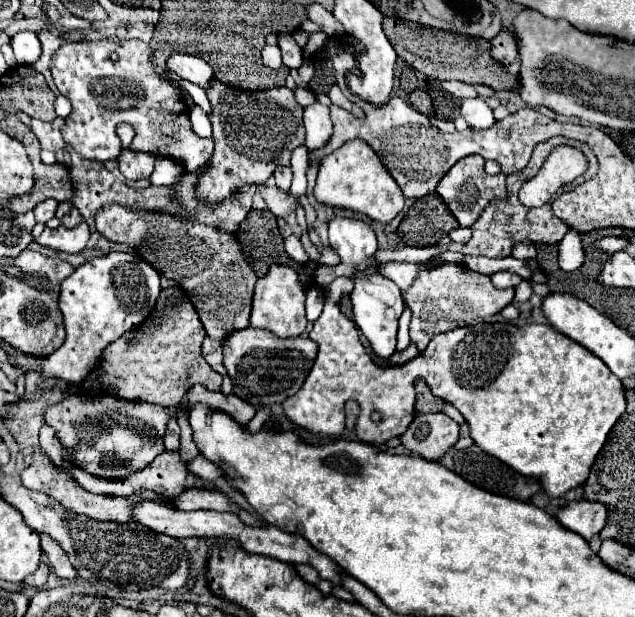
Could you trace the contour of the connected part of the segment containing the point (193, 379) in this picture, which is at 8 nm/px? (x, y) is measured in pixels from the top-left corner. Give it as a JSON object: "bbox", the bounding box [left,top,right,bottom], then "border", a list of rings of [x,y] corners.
{"bbox":[81,285,223,407],"border":[[[175,285],[175,287],[161,289],[155,305],[157,307],[143,321],[143,325],[127,331],[125,335],[121,335],[117,341],[113,341],[109,347],[103,349],[99,365],[81,383],[85,389],[85,393],[81,393],[83,397],[93,397],[95,393],[107,389],[107,393],[111,393],[123,401],[145,401],[145,403],[153,403],[153,405],[161,405],[161,407],[173,407],[173,405],[179,405],[179,399],[183,399],[183,395],[195,383],[207,387],[211,391],[221,391],[223,377],[217,371],[213,371],[211,367],[207,367],[207,361],[201,355],[201,343],[207,337],[205,327],[195,311],[189,295],[183,291],[183,287]]]}

